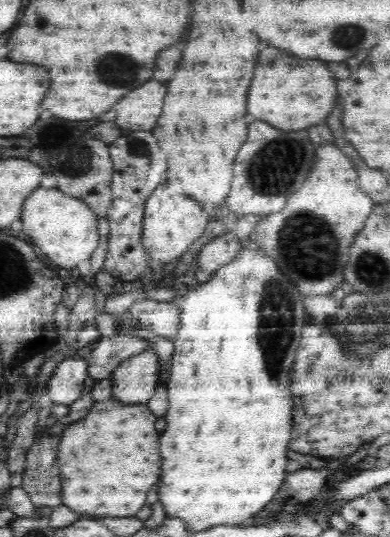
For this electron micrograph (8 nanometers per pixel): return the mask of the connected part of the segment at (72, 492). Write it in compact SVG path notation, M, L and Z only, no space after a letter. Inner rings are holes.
M115 397L107 401L99 401L85 415L85 419L77 421L69 429L63 431L58 445L57 463L61 469L61 485L63 485L63 505L73 511L89 517L129 517L135 515L143 505L147 491L159 479L161 473L161 457L159 457L159 433L155 429L157 417L151 411L137 404L123 404Z

